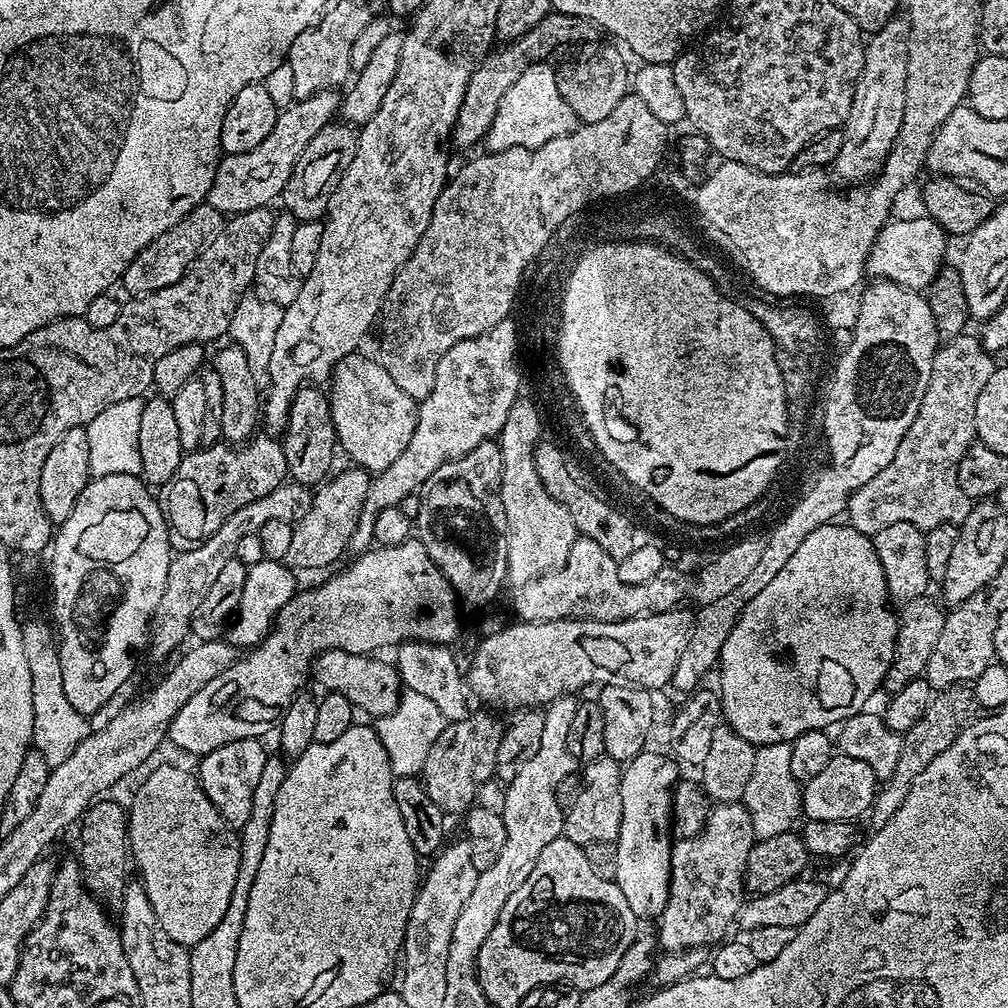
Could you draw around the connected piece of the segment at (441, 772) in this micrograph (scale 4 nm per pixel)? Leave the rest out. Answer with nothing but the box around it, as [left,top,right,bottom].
[422,710,504,814]

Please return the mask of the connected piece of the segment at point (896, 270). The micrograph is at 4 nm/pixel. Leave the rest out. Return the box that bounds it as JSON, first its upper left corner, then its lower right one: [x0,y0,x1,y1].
[866,214,950,293]

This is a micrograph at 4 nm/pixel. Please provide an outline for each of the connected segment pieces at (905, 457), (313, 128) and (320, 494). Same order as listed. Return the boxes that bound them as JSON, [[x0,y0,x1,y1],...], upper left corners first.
[[846,334,998,538],[206,88,342,214],[284,467,371,571]]

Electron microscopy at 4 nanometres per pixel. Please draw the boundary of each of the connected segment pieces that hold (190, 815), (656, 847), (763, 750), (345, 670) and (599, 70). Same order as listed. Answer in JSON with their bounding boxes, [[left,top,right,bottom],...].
[[127,764,239,946],[614,750,678,918],[742,743,802,840],[310,650,402,718],[555,46,630,124]]

